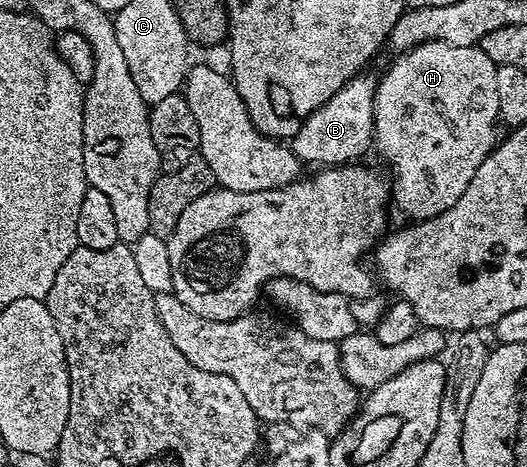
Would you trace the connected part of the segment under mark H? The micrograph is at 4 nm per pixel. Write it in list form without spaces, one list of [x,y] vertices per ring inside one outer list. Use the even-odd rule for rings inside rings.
[[[424,42],[411,49],[398,53],[397,59],[389,66],[389,71],[385,75],[380,75],[377,83],[377,95],[375,96],[375,112],[373,113],[373,133],[375,135],[376,149],[381,149],[383,157],[389,161],[389,166],[393,169],[395,186],[395,206],[405,214],[410,214],[410,219],[420,220],[423,218],[434,218],[447,208],[451,208],[467,192],[475,172],[479,172],[479,164],[487,160],[487,156],[495,149],[495,143],[498,141],[497,126],[499,127],[499,91],[495,85],[495,72],[497,63],[492,62],[481,50],[480,45],[476,46],[456,46],[450,42]]]

